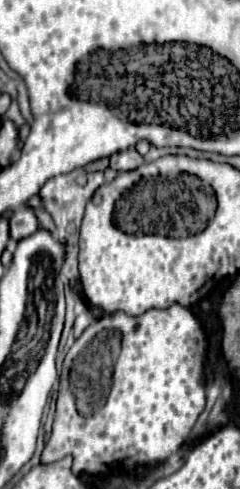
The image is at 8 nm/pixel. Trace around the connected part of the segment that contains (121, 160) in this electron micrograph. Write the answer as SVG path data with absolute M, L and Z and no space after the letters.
M127 148L123 152L115 152L109 160L111 160L109 166L113 170L117 170L117 172L121 172L121 170L135 170L135 168L139 168L145 162L143 156L135 148Z

